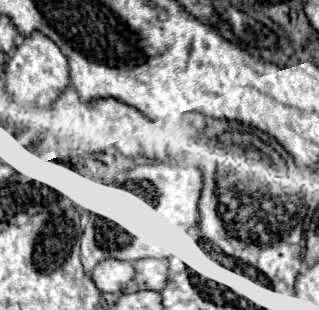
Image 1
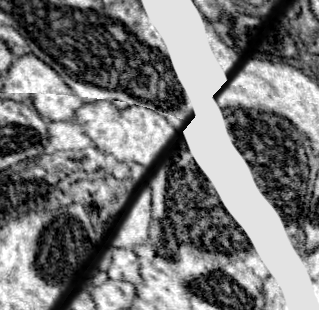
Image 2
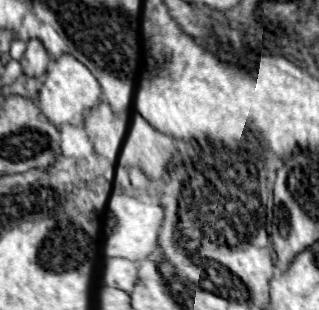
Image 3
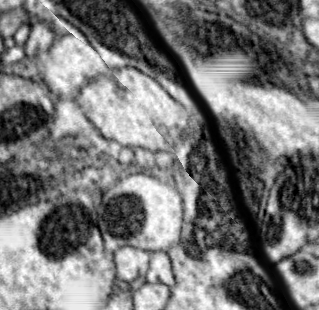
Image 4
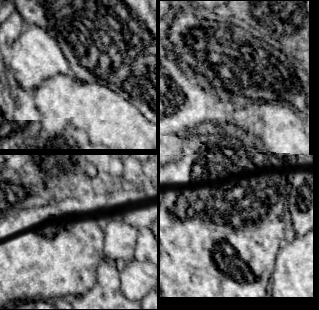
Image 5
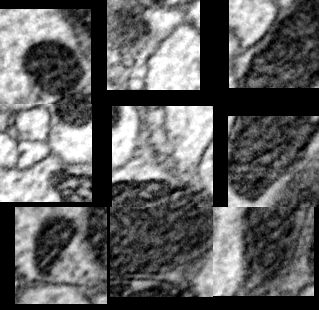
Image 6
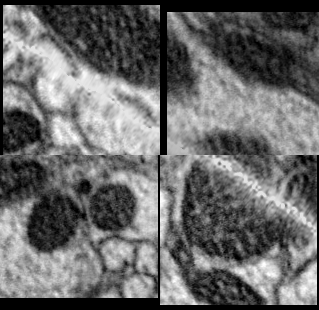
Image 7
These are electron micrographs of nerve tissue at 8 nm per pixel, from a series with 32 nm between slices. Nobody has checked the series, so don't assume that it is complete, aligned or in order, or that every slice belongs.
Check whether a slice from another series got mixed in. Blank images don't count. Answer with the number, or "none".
none

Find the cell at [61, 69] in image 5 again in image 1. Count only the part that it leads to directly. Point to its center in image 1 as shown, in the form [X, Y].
[40, 71]

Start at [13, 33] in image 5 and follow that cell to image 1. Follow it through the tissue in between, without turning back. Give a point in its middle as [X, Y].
[3, 38]

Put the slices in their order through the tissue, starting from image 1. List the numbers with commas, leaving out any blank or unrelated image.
1, 3, 7, 2, 4, 6, 5

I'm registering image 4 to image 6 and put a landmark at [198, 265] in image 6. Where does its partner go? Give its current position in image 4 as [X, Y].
[266, 142]

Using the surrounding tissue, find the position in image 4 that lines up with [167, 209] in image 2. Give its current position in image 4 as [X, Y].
[200, 215]

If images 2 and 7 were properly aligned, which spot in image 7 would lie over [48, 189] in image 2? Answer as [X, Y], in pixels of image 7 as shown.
[39, 173]

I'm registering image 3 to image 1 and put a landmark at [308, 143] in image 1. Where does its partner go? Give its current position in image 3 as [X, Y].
[285, 135]

